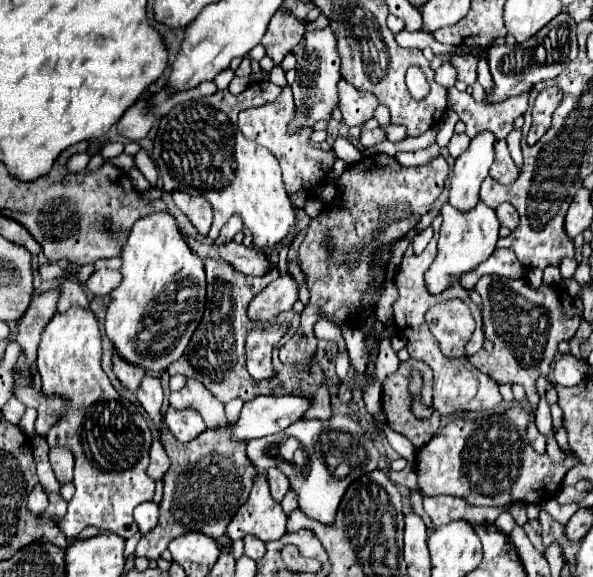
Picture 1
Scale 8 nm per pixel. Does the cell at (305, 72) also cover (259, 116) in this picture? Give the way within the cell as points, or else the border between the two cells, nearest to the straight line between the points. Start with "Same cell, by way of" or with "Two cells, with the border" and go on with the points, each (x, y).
Two cells, with the border (290, 86), (295, 105), (295, 118), (288, 125), (287, 132), (294, 134), (297, 133), (297, 130), (305, 128), (313, 130)

